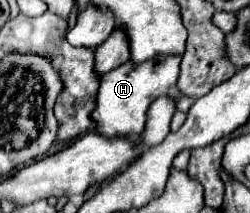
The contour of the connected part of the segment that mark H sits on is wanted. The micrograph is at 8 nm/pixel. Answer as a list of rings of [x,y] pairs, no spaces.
[[[157,55],[155,59],[133,63],[127,61],[101,77],[101,87],[97,95],[97,107],[93,111],[93,121],[97,123],[97,133],[107,137],[125,135],[137,139],[145,129],[147,109],[157,97],[169,97],[179,101],[181,91],[177,91],[177,75],[179,75],[181,55]]]

